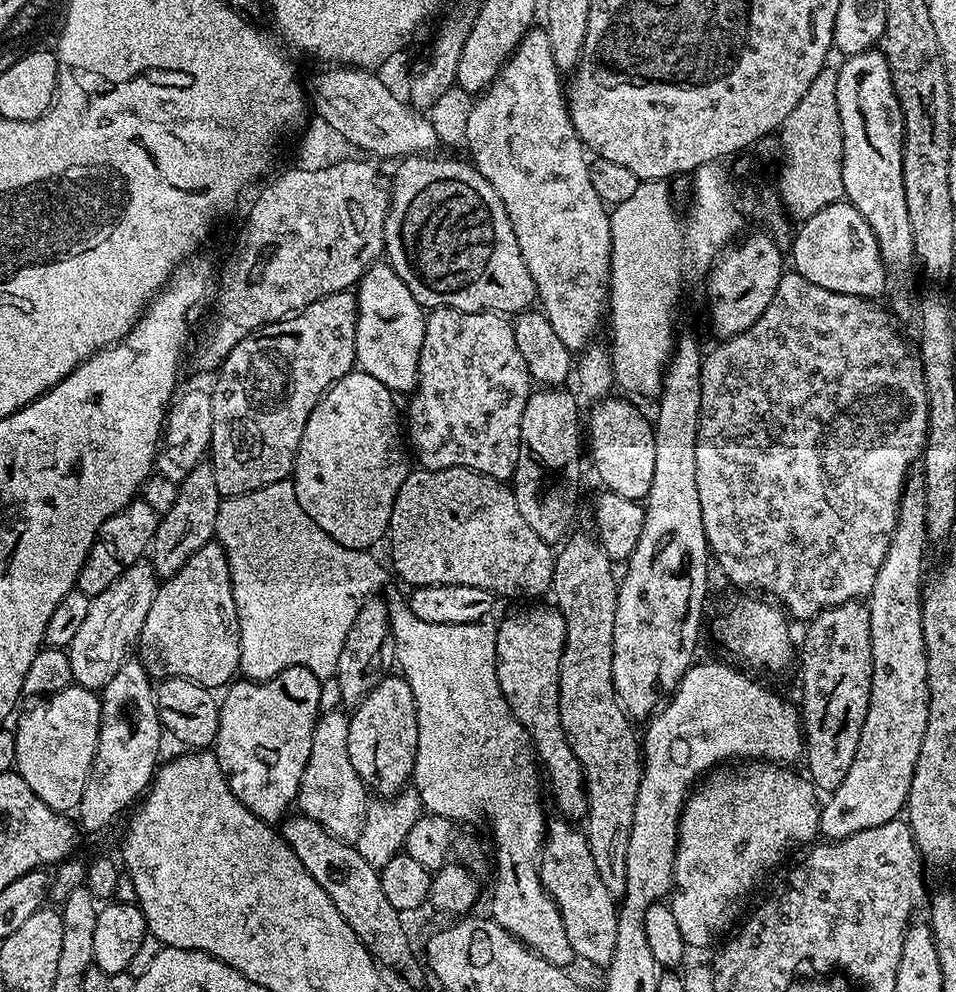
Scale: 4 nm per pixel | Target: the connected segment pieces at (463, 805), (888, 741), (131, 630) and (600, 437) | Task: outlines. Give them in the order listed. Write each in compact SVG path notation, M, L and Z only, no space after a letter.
M395 606L389 607L388 609L388 619L392 621L392 636L396 639L396 664L398 665L399 671L402 673L402 679L408 683L410 686L410 690L414 694L414 702L416 703L416 717L418 718L418 746L416 747L416 761L414 762L414 770L412 771L412 779L411 783L413 785L416 784L416 789L412 788L413 786L405 787L403 792L399 795L391 798L374 798L371 799L367 806L367 818L366 822L363 824L362 834L359 835L359 838L354 842L354 848L357 852L357 855L360 855L362 858L366 859L366 862L369 862L371 865L374 865L378 870L381 870L394 856L397 856L399 853L403 851L403 847L405 841L409 836L410 830L413 828L414 823L420 820L420 817L425 813L430 816L441 816L442 818L446 818L447 820L455 822L457 825L465 826L464 824L480 824L485 820L488 823L488 828L492 831L492 840L496 843L496 872L500 875L500 881L496 884L496 889L492 892L492 912L490 912L491 919L495 920L496 923L502 925L502 927L511 934L511 936L516 937L517 940L521 940L524 945L527 947L543 954L545 958L548 959L551 964L557 964L560 968L567 969L569 967L568 963L574 960L572 954L572 947L570 946L570 938L566 938L566 930L562 926L562 914L558 910L555 902L548 897L548 892L545 891L544 887L540 882L540 869L538 867L538 861L540 859L540 849L544 843L544 833L546 831L546 816L543 816L540 813L540 782L542 786L542 780L539 776L536 777L536 768L538 769L537 761L534 759L533 753L530 751L530 739L528 734L526 733L523 725L516 720L514 714L511 712L510 706L507 704L506 698L500 692L498 678L496 677L496 656L495 656L495 636L496 636L496 628L493 627L491 624L488 625L488 622L481 622L479 624L455 624L454 626L446 626L445 624L430 624L428 622L422 622L420 618L414 618L414 614L410 611L410 609L406 606L400 606L400 608L395 608Z
M920 474L909 475L904 490L904 499L900 501L900 513L892 541L888 547L882 566L874 578L874 586L867 597L870 614L870 646L872 647L872 681L870 682L870 706L858 750L842 786L838 786L823 801L820 809L819 835L825 841L841 840L858 830L870 830L870 826L882 826L882 822L897 819L905 811L910 782L914 778L914 766L918 762L918 750L922 750L922 738L926 734L928 717L928 651L922 634L922 577L925 575L924 547L929 547L926 530L926 486Z
M137 562L121 571L118 582L114 582L110 590L102 590L102 594L91 597L90 614L86 614L86 622L82 622L74 642L66 649L72 679L79 687L103 690L119 674L139 645L146 614L150 614L150 606L154 606L157 587L158 577L151 563Z
M606 398L599 401L586 416L586 438L587 447L590 446L588 456L592 459L592 468L596 471L598 479L604 483L603 487L609 492L618 494L622 498L628 498L637 502L643 501L650 490L650 482L654 482L654 462L655 462L655 430L653 421L648 420L635 408L633 401L628 398L620 398L624 400L612 400Z

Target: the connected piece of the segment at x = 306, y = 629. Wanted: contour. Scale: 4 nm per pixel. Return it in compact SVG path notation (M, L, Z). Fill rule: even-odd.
M291 479L279 480L244 496L221 499L215 539L228 555L234 606L238 610L239 675L253 682L267 682L290 668L308 668L321 678L331 677L346 634L364 604L369 603L384 584L384 568L371 556L373 553L334 542L334 538L302 510Z

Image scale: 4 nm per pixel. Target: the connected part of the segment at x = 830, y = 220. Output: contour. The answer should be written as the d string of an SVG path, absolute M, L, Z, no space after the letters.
M841 202L826 206L797 228L800 229L792 240L790 264L795 272L802 274L802 278L814 282L814 286L822 286L822 290L880 298L884 292L884 280L886 284L886 265L880 257L874 230L870 230L866 218L858 214L853 204Z

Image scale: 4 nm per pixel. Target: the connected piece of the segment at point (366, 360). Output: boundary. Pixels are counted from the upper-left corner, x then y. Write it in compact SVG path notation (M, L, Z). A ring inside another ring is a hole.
M377 262L354 289L356 293L356 364L359 371L378 378L394 394L411 393L418 378L418 358L424 337L425 309L398 278L391 264Z

